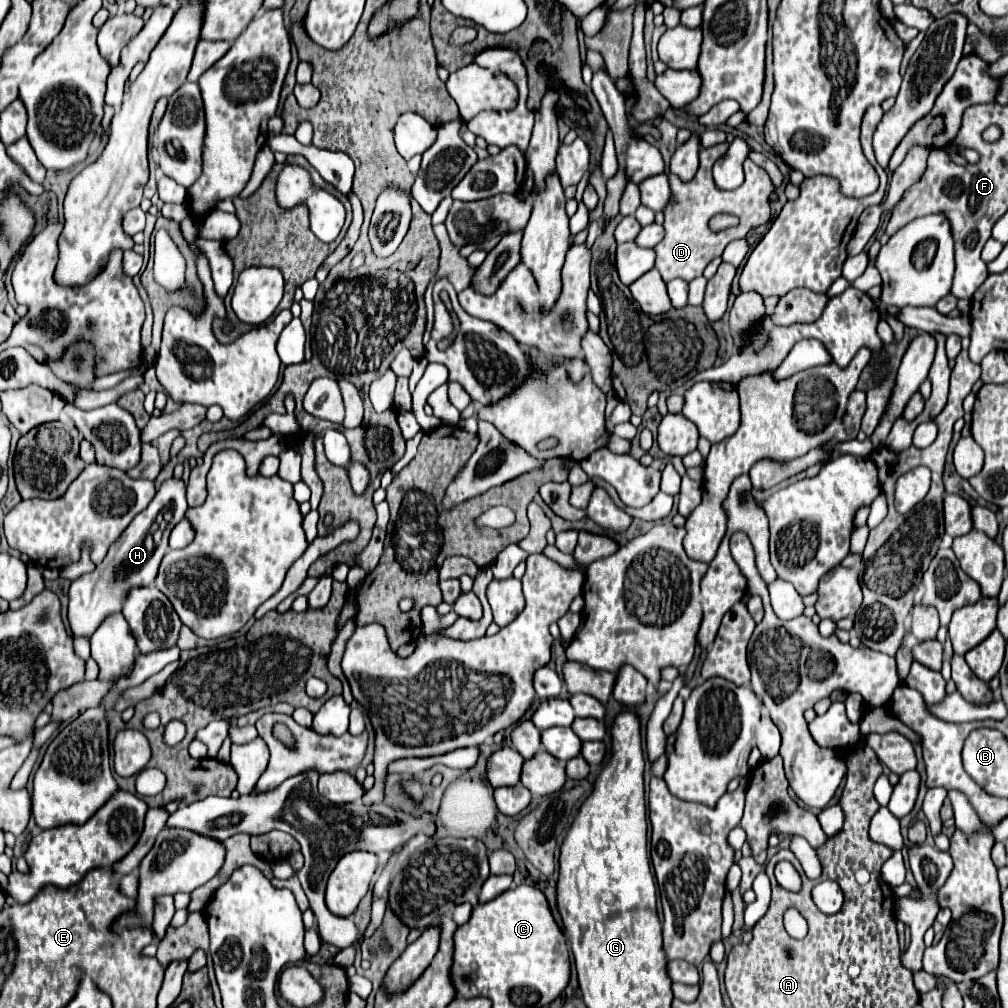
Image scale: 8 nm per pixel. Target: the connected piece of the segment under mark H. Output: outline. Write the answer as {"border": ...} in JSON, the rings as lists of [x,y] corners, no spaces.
{"border":[[[167,479],[149,503],[149,507],[141,511],[121,533],[121,537],[109,547],[107,557],[95,567],[95,571],[85,573],[71,583],[67,617],[73,637],[91,637],[109,615],[121,613],[131,589],[151,587],[155,583],[161,559],[169,549],[169,533],[183,519],[185,511],[185,483],[177,479]]]}

